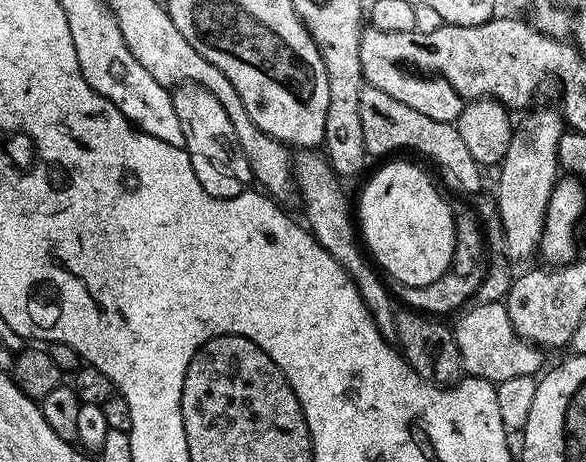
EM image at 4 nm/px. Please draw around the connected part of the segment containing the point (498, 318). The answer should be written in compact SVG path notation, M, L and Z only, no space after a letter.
M475 303L471 312L463 311L458 320L458 325L453 325L454 341L458 344L460 358L462 359L463 369L467 373L471 372L479 381L507 380L533 373L534 364L530 359L533 358L535 349L520 339L516 330L509 320L506 313L505 303L480 305Z

